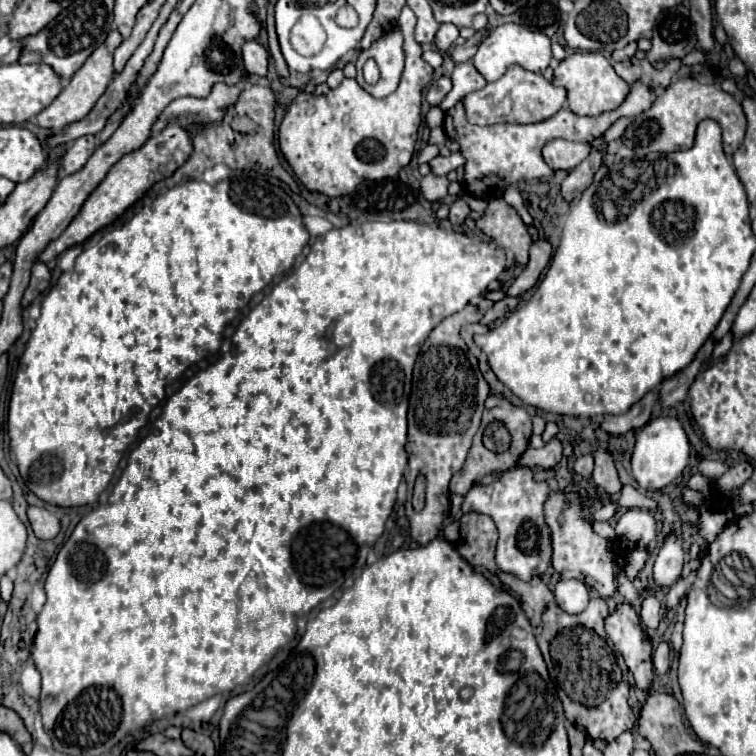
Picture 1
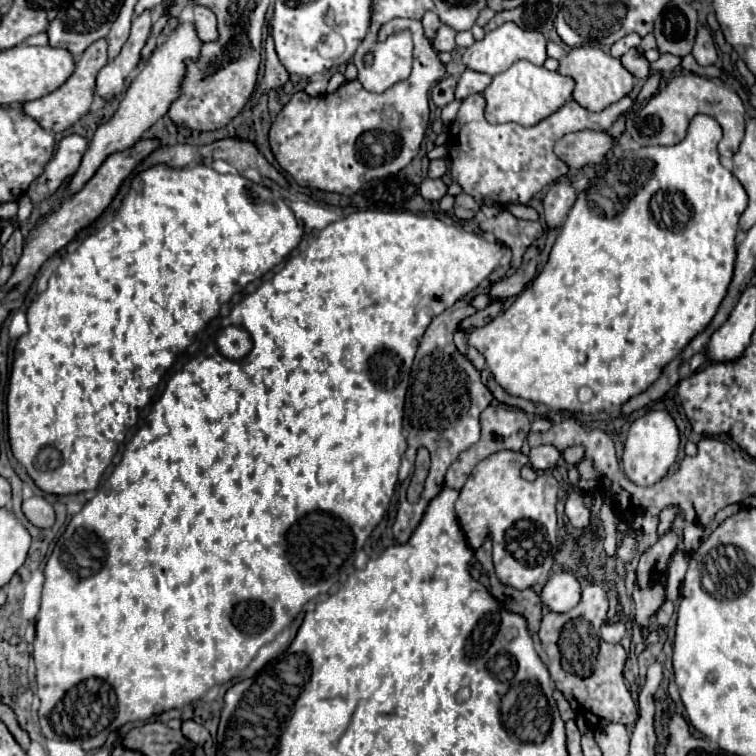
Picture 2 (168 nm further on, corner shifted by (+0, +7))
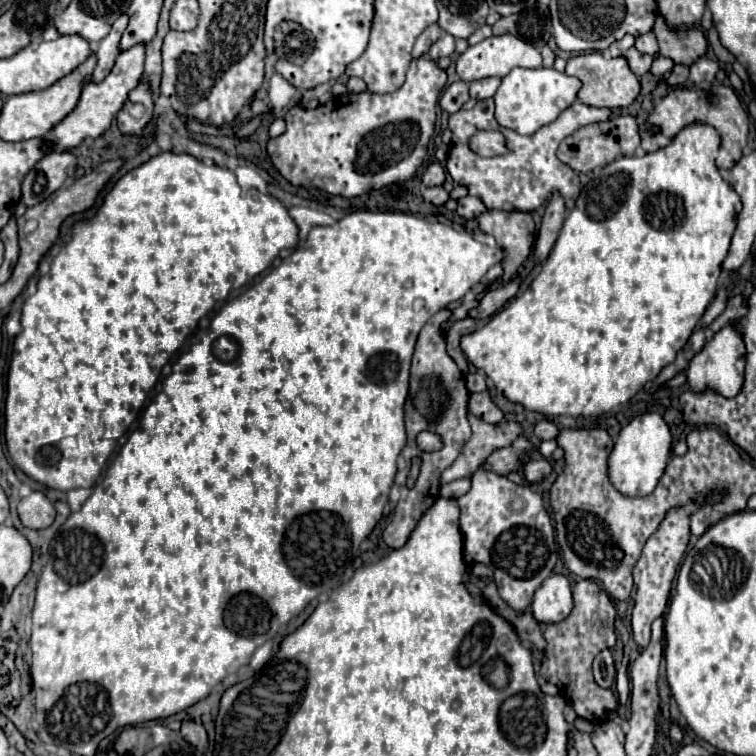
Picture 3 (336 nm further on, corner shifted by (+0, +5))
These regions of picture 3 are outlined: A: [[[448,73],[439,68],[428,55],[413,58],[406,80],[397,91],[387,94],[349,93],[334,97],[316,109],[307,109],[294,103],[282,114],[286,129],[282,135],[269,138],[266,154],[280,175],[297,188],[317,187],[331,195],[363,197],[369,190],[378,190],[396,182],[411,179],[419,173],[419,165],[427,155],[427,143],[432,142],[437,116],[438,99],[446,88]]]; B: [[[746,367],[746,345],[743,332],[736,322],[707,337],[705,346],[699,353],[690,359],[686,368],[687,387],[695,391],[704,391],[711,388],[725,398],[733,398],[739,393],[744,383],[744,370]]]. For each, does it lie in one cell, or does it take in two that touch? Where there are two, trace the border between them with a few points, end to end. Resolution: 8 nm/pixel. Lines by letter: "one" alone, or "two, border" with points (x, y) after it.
A: one
B: one

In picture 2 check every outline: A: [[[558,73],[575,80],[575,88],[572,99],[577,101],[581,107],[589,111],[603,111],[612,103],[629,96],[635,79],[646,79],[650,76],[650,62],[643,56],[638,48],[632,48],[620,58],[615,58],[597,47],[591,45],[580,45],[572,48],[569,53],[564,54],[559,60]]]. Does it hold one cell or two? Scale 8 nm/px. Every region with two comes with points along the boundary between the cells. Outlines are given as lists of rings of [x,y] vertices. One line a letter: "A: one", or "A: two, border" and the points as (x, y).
A: two, border (620, 58), (620, 62), (636, 78)

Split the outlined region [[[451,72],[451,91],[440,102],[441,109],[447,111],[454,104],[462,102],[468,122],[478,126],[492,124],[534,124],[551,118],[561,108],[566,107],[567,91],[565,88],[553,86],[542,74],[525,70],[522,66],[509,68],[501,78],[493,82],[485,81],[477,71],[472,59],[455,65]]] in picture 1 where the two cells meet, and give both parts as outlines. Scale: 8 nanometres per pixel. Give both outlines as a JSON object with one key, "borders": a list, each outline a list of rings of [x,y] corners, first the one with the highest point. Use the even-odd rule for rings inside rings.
{"borders":[[[[472,59],[458,63],[454,68],[450,75],[451,91],[440,102],[441,109],[444,111],[451,109],[456,103],[462,102],[462,98],[466,94],[480,90],[488,84],[483,75],[475,68]]],[[[522,66],[509,68],[501,78],[489,82],[480,90],[466,94],[462,105],[468,122],[478,126],[492,124],[534,124],[551,118],[561,108],[566,107],[567,91],[565,88],[553,86],[542,74],[525,70]]]]}

